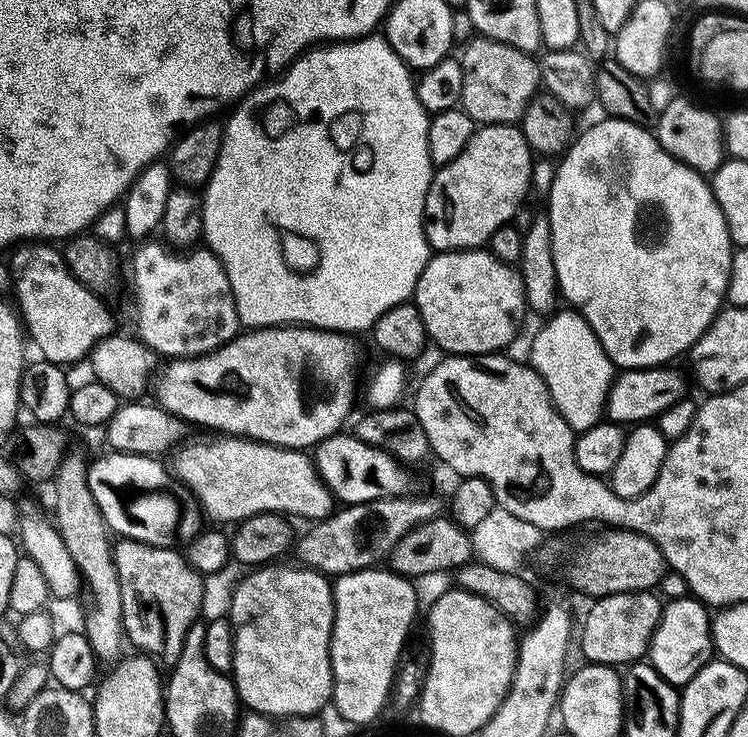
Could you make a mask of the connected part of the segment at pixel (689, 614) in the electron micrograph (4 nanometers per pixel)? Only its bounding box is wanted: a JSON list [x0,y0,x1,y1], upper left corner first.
[650,598,717,690]

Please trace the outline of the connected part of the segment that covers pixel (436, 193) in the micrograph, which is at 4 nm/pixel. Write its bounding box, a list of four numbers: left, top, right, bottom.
[424,124,534,254]

